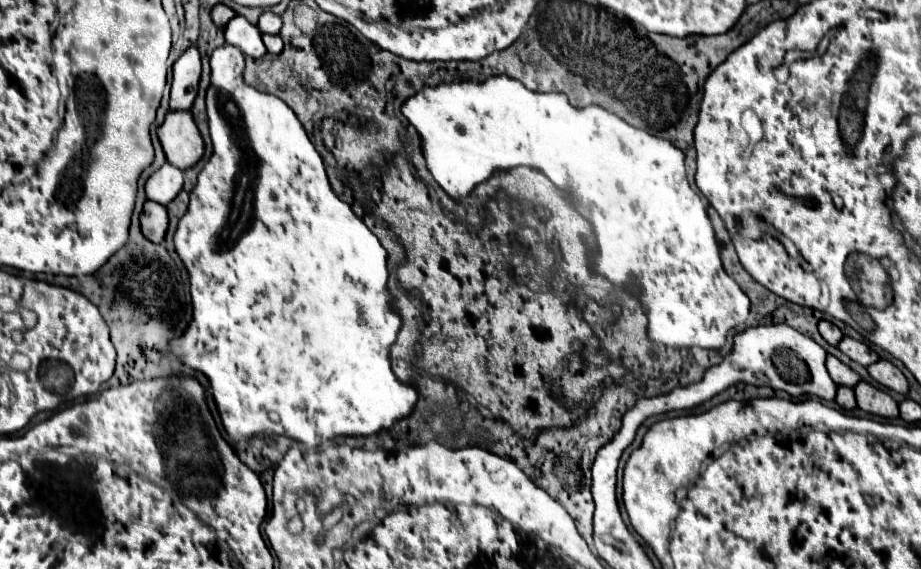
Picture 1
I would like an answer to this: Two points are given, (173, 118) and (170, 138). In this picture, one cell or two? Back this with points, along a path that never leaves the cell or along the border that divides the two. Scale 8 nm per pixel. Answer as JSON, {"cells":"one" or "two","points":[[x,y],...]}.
{"cells":"one","points":[[173,128]]}

